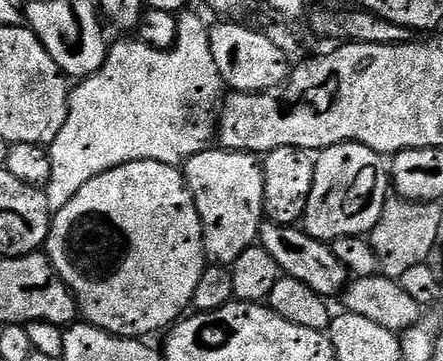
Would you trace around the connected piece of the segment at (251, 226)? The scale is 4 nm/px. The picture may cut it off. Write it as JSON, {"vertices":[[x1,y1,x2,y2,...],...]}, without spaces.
{"vertices":[[207,149,184,164,184,178,200,213,206,254,215,264,233,265,244,249,259,242,264,222,264,173,259,156,248,151]]}

